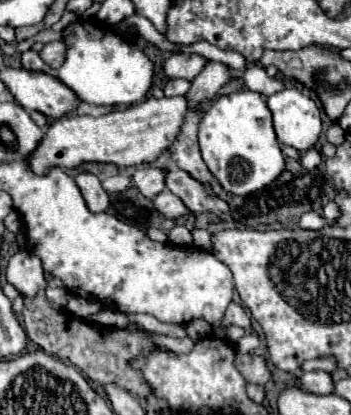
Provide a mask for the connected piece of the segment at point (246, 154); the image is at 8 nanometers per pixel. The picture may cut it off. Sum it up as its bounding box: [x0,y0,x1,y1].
[198,89,284,193]

